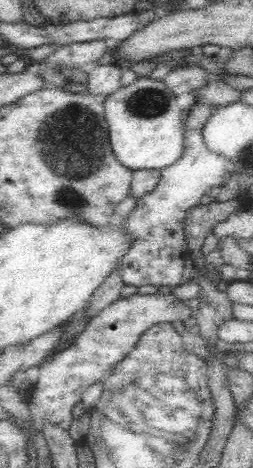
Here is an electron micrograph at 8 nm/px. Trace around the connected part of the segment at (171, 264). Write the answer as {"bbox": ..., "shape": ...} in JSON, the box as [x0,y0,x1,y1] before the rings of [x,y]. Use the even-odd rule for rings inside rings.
{"bbox":[117,104,236,289],"shape":[[[196,104],[196,108],[190,108],[187,120],[184,122],[185,137],[180,158],[161,171],[160,181],[156,188],[136,200],[136,206],[127,218],[117,220],[120,235],[128,239],[128,246],[119,258],[122,280],[126,285],[140,287],[151,284],[161,289],[170,289],[193,279],[195,264],[192,261],[192,256],[190,256],[189,245],[185,236],[188,214],[192,208],[204,204],[208,192],[213,187],[220,187],[236,172],[234,165],[229,160],[219,154],[210,152],[203,141],[201,128],[210,116],[211,110],[212,107],[203,106],[203,104]]]}

